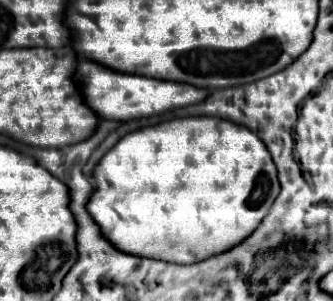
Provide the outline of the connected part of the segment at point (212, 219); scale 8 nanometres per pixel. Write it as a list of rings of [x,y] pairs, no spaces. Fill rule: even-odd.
[[[205,115],[171,119],[127,133],[99,161],[95,177],[97,191],[87,211],[103,235],[121,251],[171,263],[195,263],[235,247],[263,221],[281,191],[277,167],[261,137],[245,125]]]

